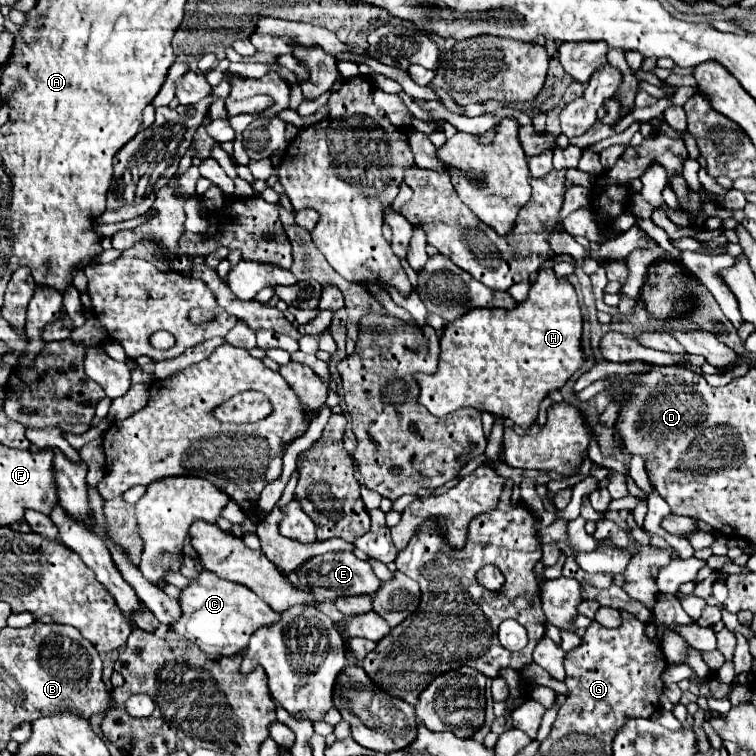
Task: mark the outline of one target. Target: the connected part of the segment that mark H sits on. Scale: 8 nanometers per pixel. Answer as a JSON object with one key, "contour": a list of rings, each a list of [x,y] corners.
{"contour":[[[542,269],[538,279],[530,285],[528,299],[516,303],[514,309],[474,308],[454,323],[444,327],[440,337],[440,361],[432,375],[416,373],[414,379],[420,387],[418,401],[436,417],[444,417],[460,407],[474,407],[492,415],[512,419],[518,427],[528,429],[536,415],[540,401],[552,389],[560,389],[574,371],[582,365],[584,355],[580,353],[582,339],[582,311],[574,285],[566,277],[556,277],[552,269]]]}

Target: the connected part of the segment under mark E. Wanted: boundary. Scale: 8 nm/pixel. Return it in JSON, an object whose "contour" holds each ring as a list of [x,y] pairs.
{"contour":[[[336,551],[336,553],[316,555],[316,557],[308,559],[306,563],[302,563],[302,567],[298,567],[296,577],[298,577],[300,587],[310,589],[312,595],[318,601],[338,599],[340,595],[360,595],[360,593],[370,593],[372,595],[376,589],[380,589],[380,583],[382,583],[374,575],[368,561],[358,559],[352,551]]]}

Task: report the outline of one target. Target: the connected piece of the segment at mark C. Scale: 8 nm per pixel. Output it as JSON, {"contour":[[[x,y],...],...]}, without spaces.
{"contour":[[[202,569],[196,579],[190,579],[190,583],[180,589],[180,609],[182,613],[178,621],[172,623],[174,631],[198,643],[198,647],[208,655],[240,653],[248,647],[248,639],[258,627],[280,619],[278,613],[274,613],[268,603],[260,601],[260,597],[256,597],[248,587],[224,581],[208,569]]]}

